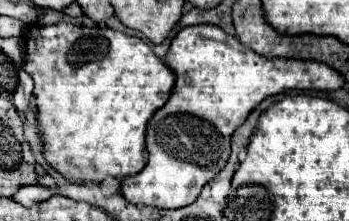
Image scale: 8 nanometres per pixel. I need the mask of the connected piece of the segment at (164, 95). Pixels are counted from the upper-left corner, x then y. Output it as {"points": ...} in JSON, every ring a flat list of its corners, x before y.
{"points":[[59,21,55,25,41,25,33,23,27,27,27,31,21,35,25,41,25,65,23,69,33,77,35,81,35,99,37,99,37,131,41,135,41,145,43,145,43,155,47,163,59,171,65,179,71,183,101,183,105,177,129,177,141,171,145,167,145,129,153,113,165,105,165,101,171,95,175,75,165,63,151,51,151,47,139,39,139,37,129,37,121,31,113,31,109,27,81,27,73,25,67,21]]}

